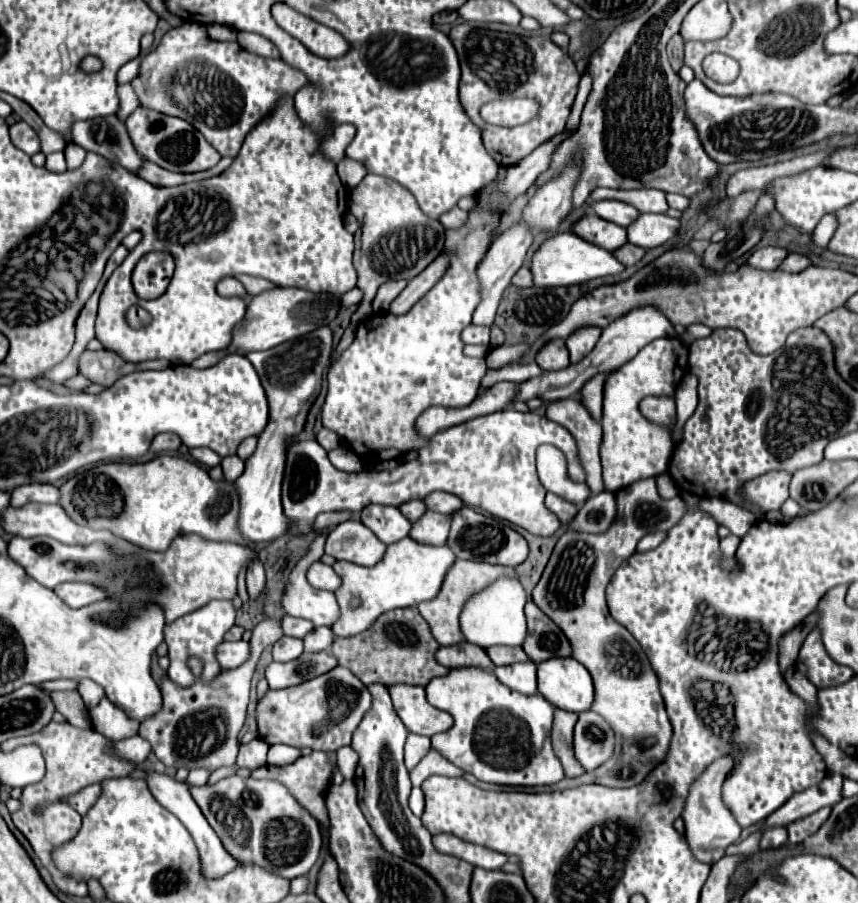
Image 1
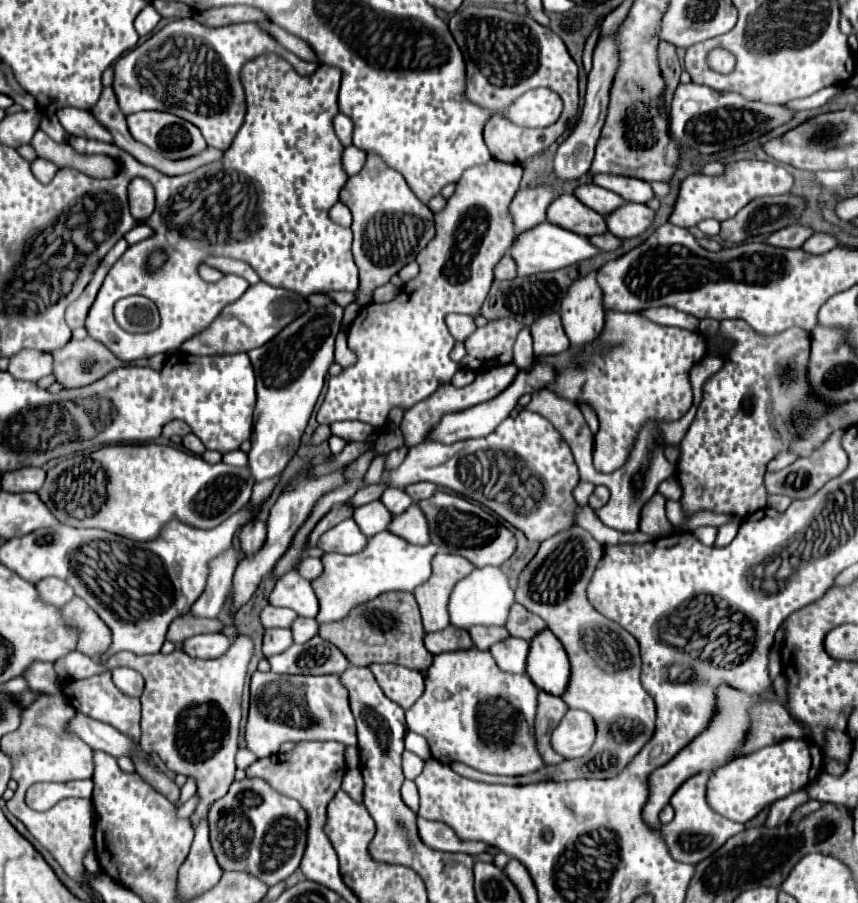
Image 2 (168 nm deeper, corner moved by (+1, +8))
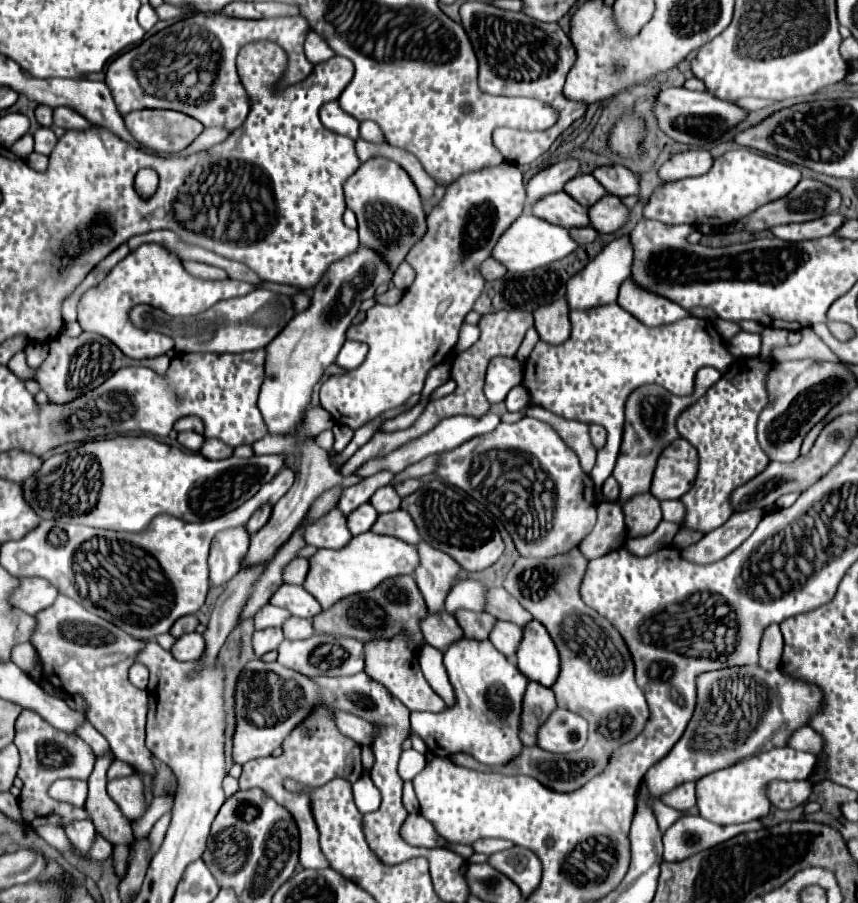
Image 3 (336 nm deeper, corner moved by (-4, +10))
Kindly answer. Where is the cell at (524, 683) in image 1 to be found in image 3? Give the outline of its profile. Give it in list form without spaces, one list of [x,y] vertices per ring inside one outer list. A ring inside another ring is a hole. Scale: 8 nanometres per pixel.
[[[497,621],[495,631],[491,631],[489,641],[509,659],[515,661],[519,639],[523,637],[523,629],[511,621]]]

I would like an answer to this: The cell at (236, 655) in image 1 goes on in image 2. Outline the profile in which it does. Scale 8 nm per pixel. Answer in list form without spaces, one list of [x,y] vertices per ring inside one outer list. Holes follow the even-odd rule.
[[[214,633],[214,635],[194,635],[184,641],[184,651],[190,657],[200,657],[200,659],[218,659],[222,657],[232,645],[232,639]]]

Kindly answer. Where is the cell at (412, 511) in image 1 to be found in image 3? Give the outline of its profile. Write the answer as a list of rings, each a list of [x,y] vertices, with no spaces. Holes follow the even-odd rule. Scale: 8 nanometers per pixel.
[[[387,485],[387,487],[381,487],[381,489],[373,495],[371,505],[375,507],[377,513],[389,513],[389,511],[399,509],[401,497],[395,493],[395,489],[393,489],[391,485]]]

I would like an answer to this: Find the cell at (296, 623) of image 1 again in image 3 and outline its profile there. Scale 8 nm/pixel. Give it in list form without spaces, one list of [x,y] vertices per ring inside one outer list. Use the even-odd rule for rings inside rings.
[[[263,605],[255,613],[253,621],[255,621],[255,629],[267,629],[267,627],[281,627],[287,617],[289,617],[287,609],[273,607],[273,605]]]

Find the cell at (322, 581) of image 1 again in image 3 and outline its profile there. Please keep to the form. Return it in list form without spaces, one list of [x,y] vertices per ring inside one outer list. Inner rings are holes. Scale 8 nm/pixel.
[[[293,559],[289,565],[287,565],[287,571],[283,571],[283,583],[295,583],[295,585],[301,585],[307,577],[307,571],[309,571],[309,561],[307,559]]]

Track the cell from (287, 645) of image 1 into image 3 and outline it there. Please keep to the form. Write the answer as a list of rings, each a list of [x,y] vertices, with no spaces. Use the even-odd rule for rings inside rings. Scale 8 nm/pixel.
[[[271,627],[271,629],[261,629],[261,631],[255,631],[253,635],[253,651],[257,657],[265,655],[267,651],[273,651],[281,645],[283,641],[283,631],[281,627]]]

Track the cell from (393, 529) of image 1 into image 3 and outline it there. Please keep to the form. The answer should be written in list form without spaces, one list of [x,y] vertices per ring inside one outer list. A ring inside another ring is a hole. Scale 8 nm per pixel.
[[[365,503],[363,507],[357,507],[355,511],[351,511],[351,515],[347,515],[347,529],[351,531],[351,535],[359,535],[371,529],[371,525],[377,519],[377,511],[373,509],[371,503]]]

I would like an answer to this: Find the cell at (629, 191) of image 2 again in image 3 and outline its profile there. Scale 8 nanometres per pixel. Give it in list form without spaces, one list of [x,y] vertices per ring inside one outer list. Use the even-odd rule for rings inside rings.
[[[611,165],[611,167],[597,167],[593,171],[593,177],[605,187],[607,193],[615,197],[627,197],[627,195],[639,195],[639,179],[633,171],[629,171],[623,165]]]

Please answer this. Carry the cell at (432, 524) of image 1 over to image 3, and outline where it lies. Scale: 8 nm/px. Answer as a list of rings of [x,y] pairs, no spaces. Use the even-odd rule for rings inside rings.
[[[403,509],[399,511],[391,511],[391,513],[385,513],[385,515],[379,515],[379,519],[375,521],[375,527],[371,527],[375,533],[381,533],[381,535],[391,535],[391,537],[399,537],[403,539],[405,543],[419,543],[419,531],[411,519],[411,515]]]

